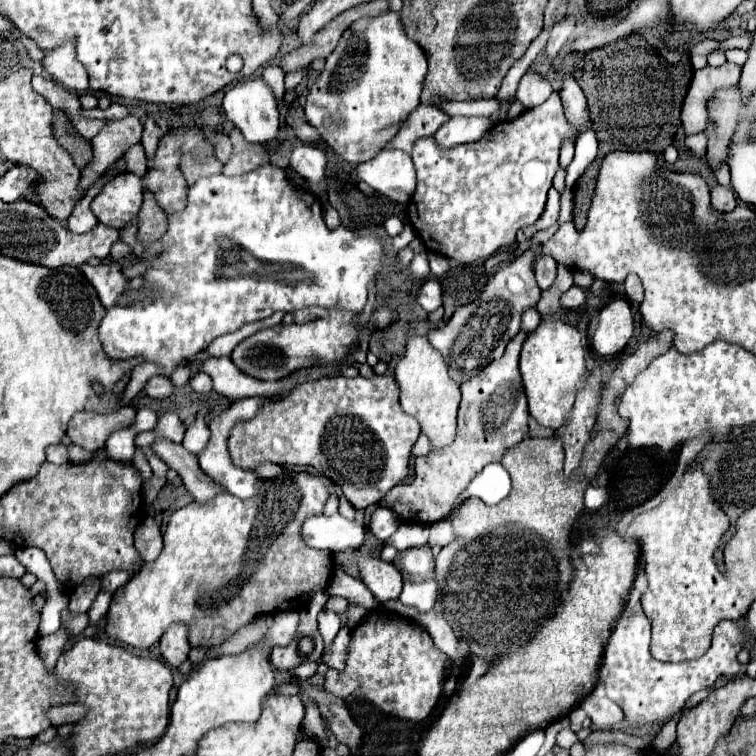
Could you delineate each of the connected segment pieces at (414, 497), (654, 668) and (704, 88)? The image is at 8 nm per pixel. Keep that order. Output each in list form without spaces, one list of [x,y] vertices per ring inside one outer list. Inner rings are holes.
[[[520,332],[510,340],[500,360],[490,362],[478,376],[466,380],[460,386],[462,402],[458,410],[458,432],[450,446],[432,450],[428,456],[416,460],[416,478],[410,484],[396,486],[388,492],[380,506],[396,512],[404,522],[434,524],[446,518],[452,510],[454,500],[486,464],[500,462],[504,452],[520,444],[528,432],[528,406],[518,372],[518,356],[526,334]]]
[[[644,614],[620,616],[616,626],[612,628],[610,640],[604,650],[604,666],[608,670],[604,682],[606,696],[618,702],[618,706],[624,710],[626,722],[632,726],[654,724],[656,720],[664,720],[666,716],[680,712],[692,694],[696,694],[698,690],[712,688],[718,676],[736,674],[740,670],[736,656],[742,650],[744,638],[746,636],[740,630],[740,624],[732,620],[722,620],[714,628],[712,646],[704,656],[690,662],[660,662],[652,658],[648,650],[650,646],[648,618]]]
[[[726,62],[718,68],[706,66],[702,70],[696,70],[680,116],[684,132],[686,134],[702,132],[710,122],[706,112],[706,102],[710,100],[714,90],[724,86],[734,86],[738,84],[738,80],[740,80],[740,66],[732,62]]]

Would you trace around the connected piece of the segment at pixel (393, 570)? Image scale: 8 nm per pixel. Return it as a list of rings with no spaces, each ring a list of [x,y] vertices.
[[[358,558],[358,570],[362,582],[368,586],[368,590],[374,594],[378,602],[396,600],[400,596],[402,574],[394,564],[388,564],[384,560]]]

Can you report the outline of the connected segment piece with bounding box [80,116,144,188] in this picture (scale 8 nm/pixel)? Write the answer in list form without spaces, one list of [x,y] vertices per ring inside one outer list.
[[[128,116],[124,120],[108,122],[94,138],[92,138],[92,160],[82,170],[82,188],[88,188],[96,182],[110,164],[122,158],[124,150],[132,144],[138,144],[142,138],[142,124],[136,116]]]

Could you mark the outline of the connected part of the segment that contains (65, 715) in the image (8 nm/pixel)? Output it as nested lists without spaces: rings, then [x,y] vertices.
[[[66,704],[66,706],[52,706],[46,716],[50,718],[52,726],[58,728],[62,724],[72,724],[76,720],[80,720],[82,716],[86,716],[86,708],[78,706],[78,704]]]

